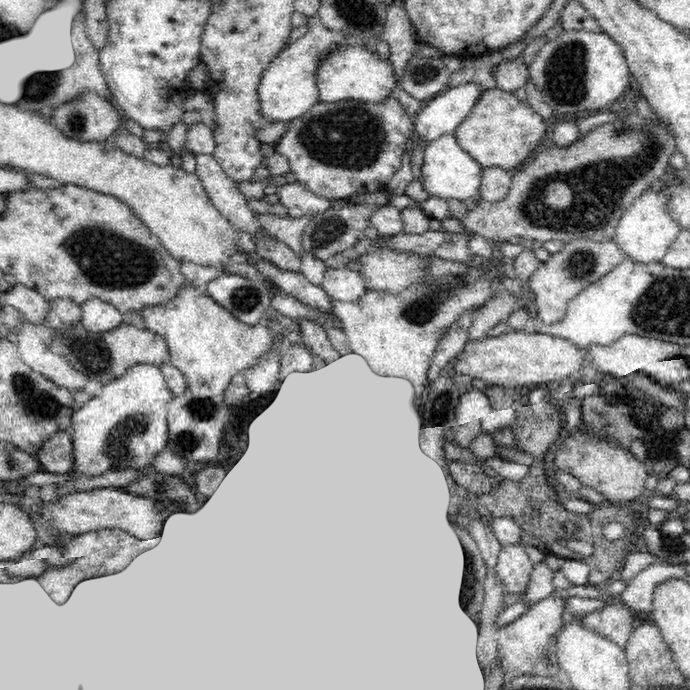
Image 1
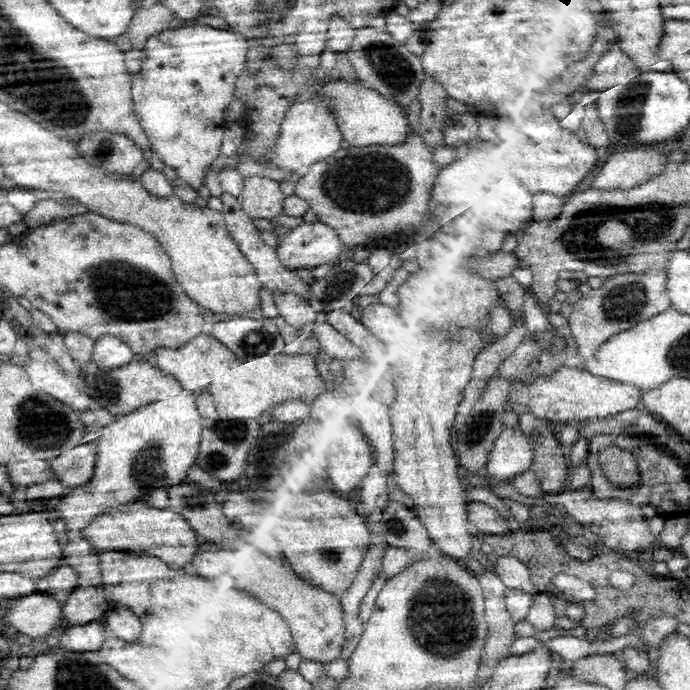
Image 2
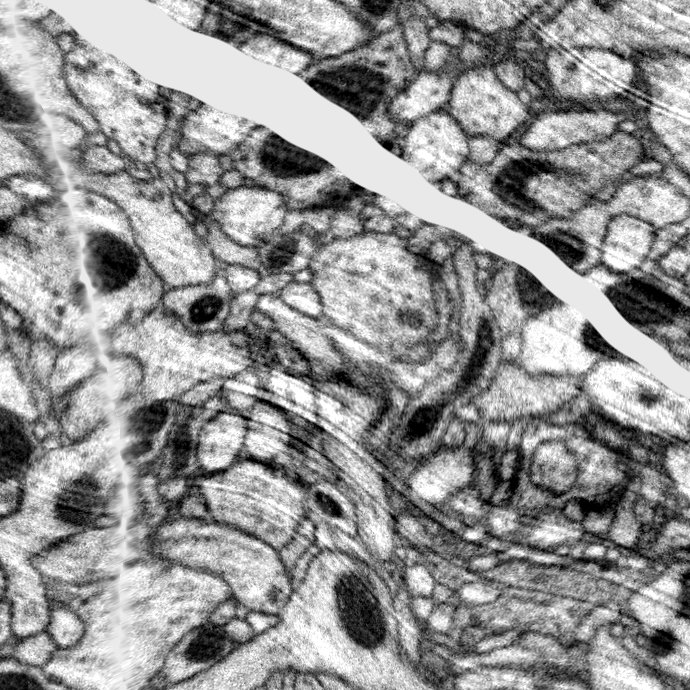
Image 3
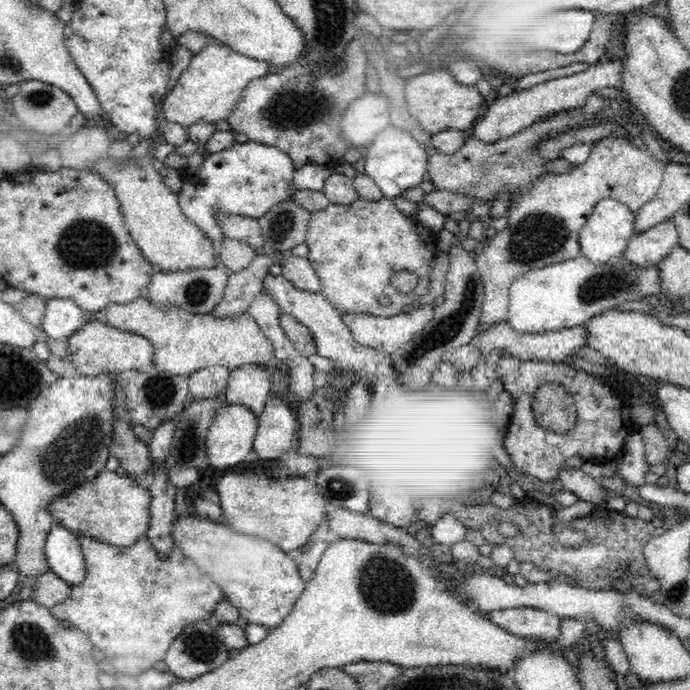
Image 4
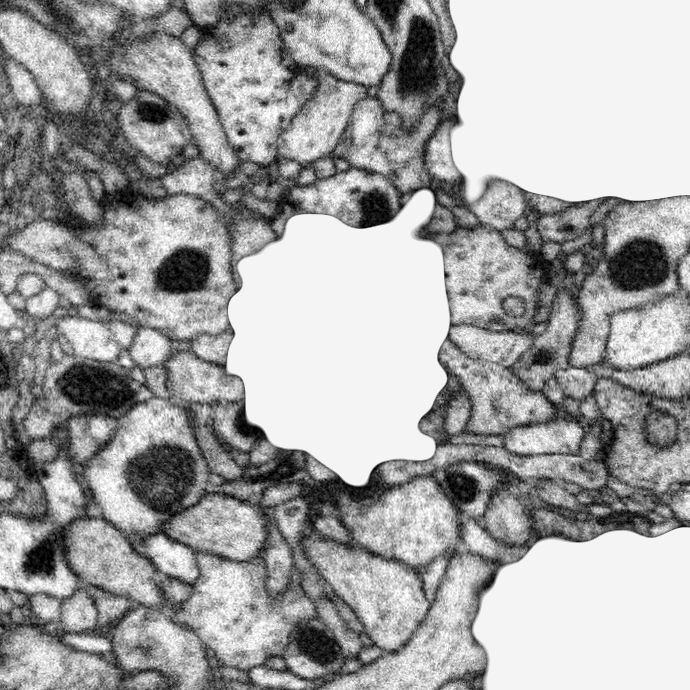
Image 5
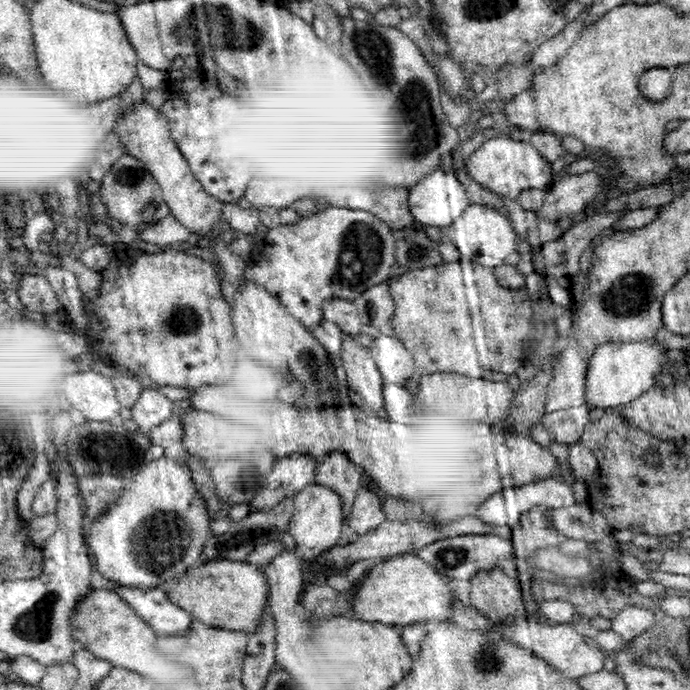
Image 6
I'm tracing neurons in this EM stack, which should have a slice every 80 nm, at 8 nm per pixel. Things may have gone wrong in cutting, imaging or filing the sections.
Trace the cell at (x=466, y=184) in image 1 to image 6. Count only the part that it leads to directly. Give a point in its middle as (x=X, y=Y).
(x=483, y=235)

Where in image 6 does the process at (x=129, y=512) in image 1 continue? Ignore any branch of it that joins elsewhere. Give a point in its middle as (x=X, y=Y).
(x=229, y=596)

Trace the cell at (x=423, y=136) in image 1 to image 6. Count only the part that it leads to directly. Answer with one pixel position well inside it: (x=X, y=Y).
(x=439, y=200)

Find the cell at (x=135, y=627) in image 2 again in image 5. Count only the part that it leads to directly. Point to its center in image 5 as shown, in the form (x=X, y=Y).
(x=175, y=560)

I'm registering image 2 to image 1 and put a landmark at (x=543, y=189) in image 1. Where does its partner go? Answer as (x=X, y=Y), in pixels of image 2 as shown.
(x=596, y=223)

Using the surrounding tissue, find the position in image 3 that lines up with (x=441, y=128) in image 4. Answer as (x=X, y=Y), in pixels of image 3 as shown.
(x=476, y=131)

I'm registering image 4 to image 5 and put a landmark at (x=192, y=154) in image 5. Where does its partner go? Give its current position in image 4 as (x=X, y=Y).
(x=80, y=133)

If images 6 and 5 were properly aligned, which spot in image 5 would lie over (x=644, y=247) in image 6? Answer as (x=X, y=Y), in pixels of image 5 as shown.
(x=655, y=213)

